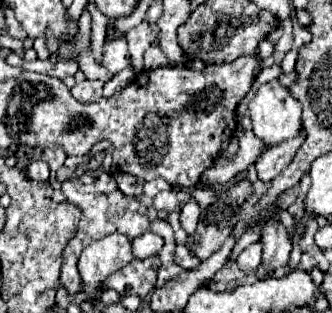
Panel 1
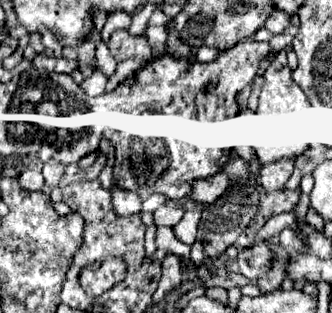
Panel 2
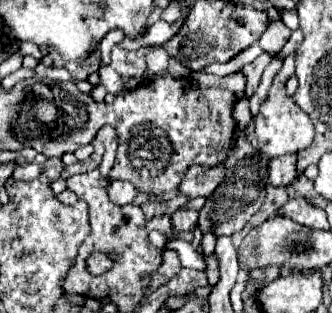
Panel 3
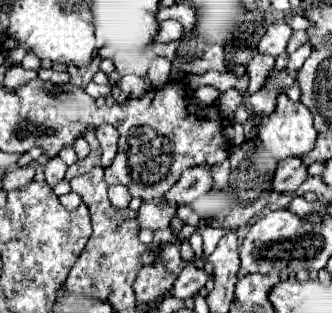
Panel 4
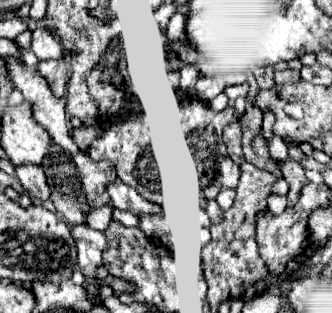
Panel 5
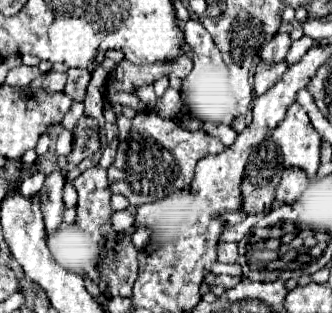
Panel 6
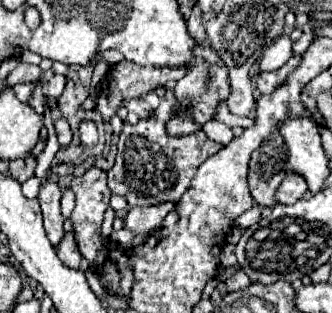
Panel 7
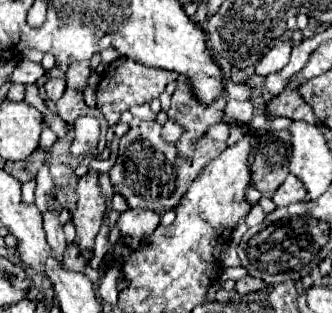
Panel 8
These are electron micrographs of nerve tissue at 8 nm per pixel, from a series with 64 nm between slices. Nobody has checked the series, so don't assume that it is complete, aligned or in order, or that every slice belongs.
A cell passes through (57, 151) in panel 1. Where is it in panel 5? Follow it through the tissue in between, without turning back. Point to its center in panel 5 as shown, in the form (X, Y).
(293, 174)

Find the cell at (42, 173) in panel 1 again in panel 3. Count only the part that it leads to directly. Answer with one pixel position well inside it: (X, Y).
(30, 172)

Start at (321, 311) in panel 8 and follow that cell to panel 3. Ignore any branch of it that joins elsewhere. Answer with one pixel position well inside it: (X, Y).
(286, 300)

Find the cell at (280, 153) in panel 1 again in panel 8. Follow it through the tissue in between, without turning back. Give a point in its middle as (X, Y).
(292, 191)

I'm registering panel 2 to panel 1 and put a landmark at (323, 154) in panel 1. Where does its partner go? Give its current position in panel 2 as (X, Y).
(321, 165)

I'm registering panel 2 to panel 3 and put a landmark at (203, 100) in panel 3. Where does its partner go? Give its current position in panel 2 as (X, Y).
(205, 86)

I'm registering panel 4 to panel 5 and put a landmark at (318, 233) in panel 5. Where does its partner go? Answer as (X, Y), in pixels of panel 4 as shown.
(25, 235)

